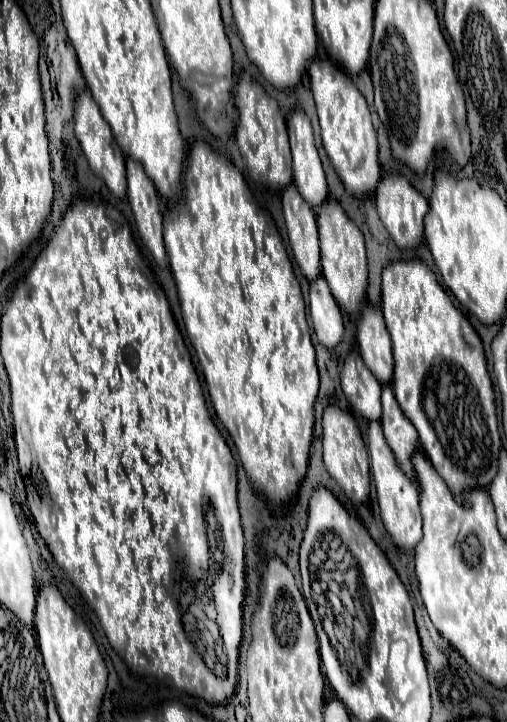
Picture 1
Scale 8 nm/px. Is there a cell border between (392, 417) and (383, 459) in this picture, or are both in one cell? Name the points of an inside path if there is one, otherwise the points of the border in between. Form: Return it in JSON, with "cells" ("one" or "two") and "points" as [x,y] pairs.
{"cells":"two","points":[[380,421],[380,425],[383,425],[387,444],[395,455],[396,461],[400,464],[400,469],[403,469],[404,473],[407,474]]}

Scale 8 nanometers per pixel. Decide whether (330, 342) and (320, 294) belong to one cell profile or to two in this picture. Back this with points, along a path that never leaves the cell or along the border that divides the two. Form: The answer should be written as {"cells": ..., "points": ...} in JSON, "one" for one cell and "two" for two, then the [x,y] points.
{"cells":"one","points":[[331,317]]}

